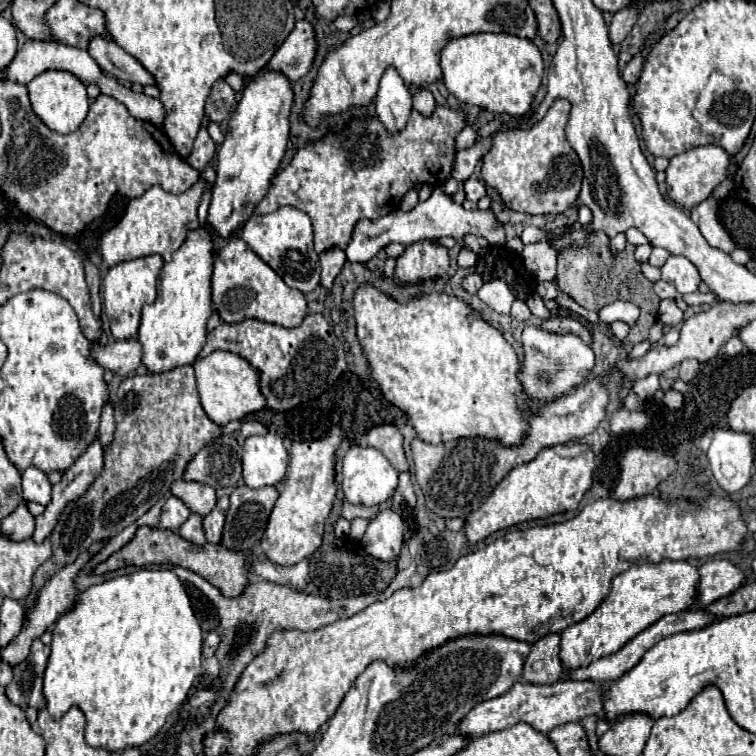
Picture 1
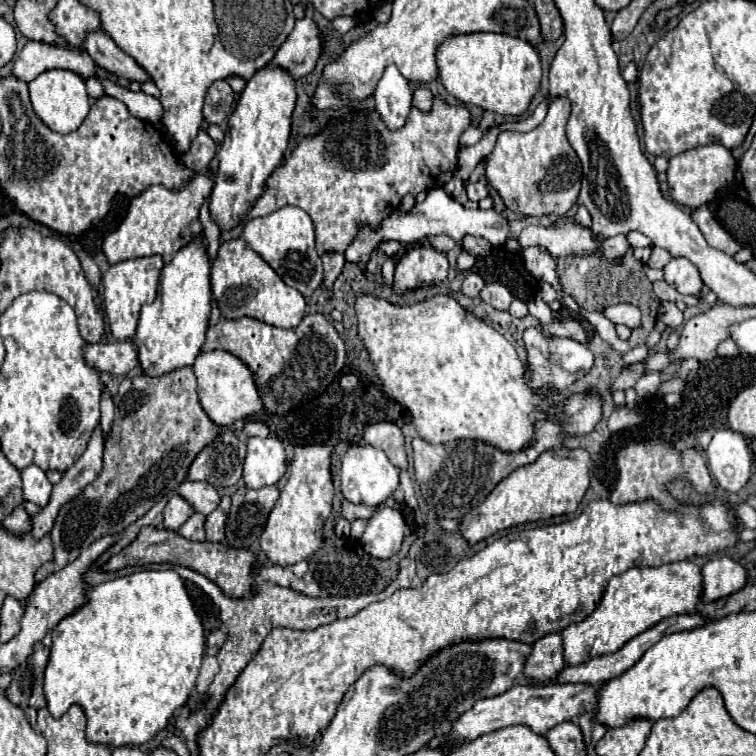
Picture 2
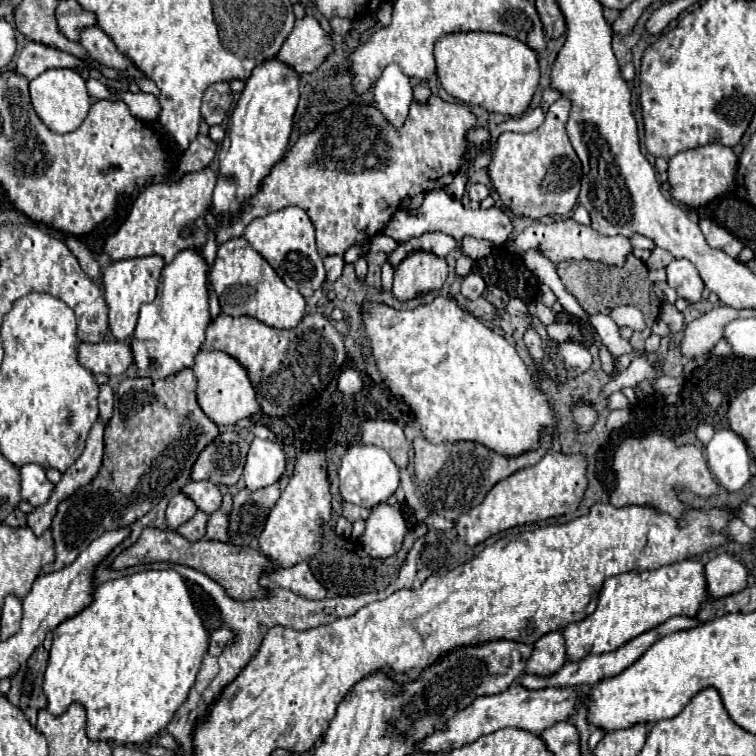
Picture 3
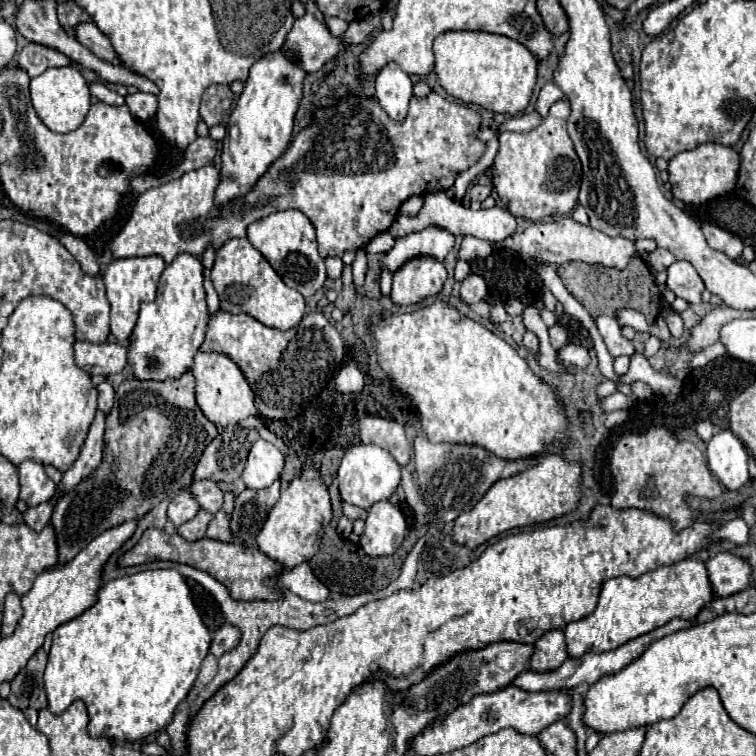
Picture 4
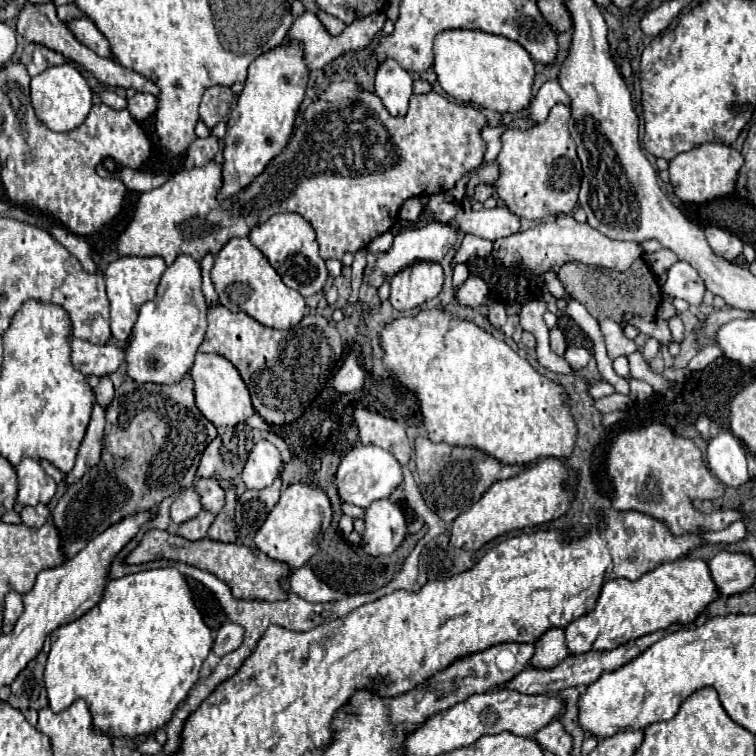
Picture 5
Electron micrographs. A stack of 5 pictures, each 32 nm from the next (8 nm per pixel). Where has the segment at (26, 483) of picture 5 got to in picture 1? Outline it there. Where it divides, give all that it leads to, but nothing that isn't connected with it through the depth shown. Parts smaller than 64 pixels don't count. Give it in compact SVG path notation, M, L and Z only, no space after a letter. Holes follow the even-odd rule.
M28 468L22 472L22 490L26 502L38 502L46 506L52 500L52 484L38 468Z

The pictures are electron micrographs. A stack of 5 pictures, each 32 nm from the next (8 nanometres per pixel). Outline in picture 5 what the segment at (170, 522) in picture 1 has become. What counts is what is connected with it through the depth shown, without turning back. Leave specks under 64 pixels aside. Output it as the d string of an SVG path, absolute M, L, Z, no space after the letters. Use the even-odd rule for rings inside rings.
M186 488L172 502L170 518L172 518L172 522L182 524L186 520L192 520L200 510L202 510L202 504L200 504L200 498L198 498L196 490L194 488Z

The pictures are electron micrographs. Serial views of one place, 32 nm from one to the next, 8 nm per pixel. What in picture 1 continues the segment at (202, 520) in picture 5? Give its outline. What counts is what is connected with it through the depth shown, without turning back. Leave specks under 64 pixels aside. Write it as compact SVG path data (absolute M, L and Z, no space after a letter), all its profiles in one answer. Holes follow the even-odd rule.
M190 514L190 518L180 526L178 534L184 540L196 544L196 546L204 546L206 544L206 538L204 538L204 530L202 530L202 516Z

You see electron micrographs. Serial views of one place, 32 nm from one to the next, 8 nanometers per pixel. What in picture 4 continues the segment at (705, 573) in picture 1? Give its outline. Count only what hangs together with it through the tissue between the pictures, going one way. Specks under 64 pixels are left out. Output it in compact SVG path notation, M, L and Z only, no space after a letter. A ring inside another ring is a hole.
M730 552L716 554L706 562L706 570L714 596L732 596L750 586L750 566Z

